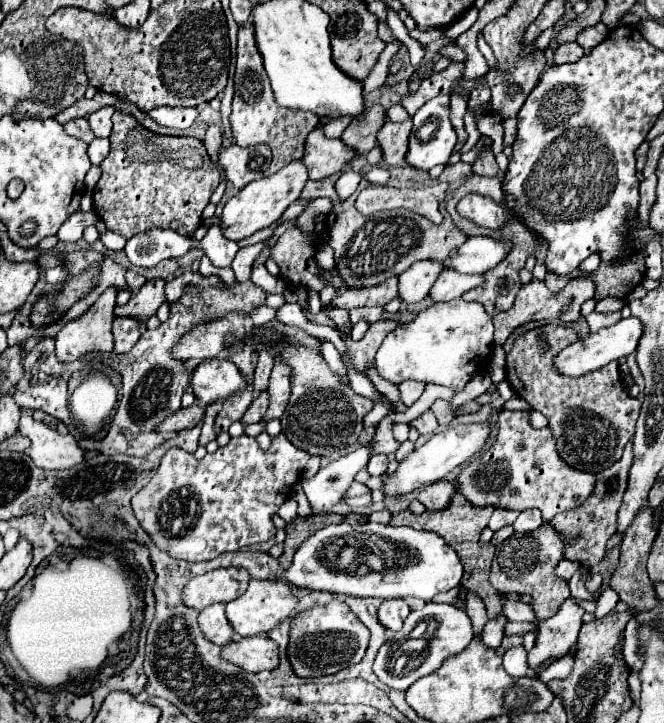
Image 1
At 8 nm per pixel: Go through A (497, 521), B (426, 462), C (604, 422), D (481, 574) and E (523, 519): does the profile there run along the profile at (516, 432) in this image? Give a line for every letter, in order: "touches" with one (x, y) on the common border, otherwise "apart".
A: touches (506, 508)
B: touches (471, 459)
C: touches (563, 456)
D: touches (472, 504)
E: touches (535, 508)

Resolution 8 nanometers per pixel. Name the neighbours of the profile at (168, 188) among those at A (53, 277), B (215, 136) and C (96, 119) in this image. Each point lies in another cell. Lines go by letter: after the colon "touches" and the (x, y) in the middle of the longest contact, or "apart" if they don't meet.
A: apart
B: touches (208, 154)
C: touches (112, 124)

